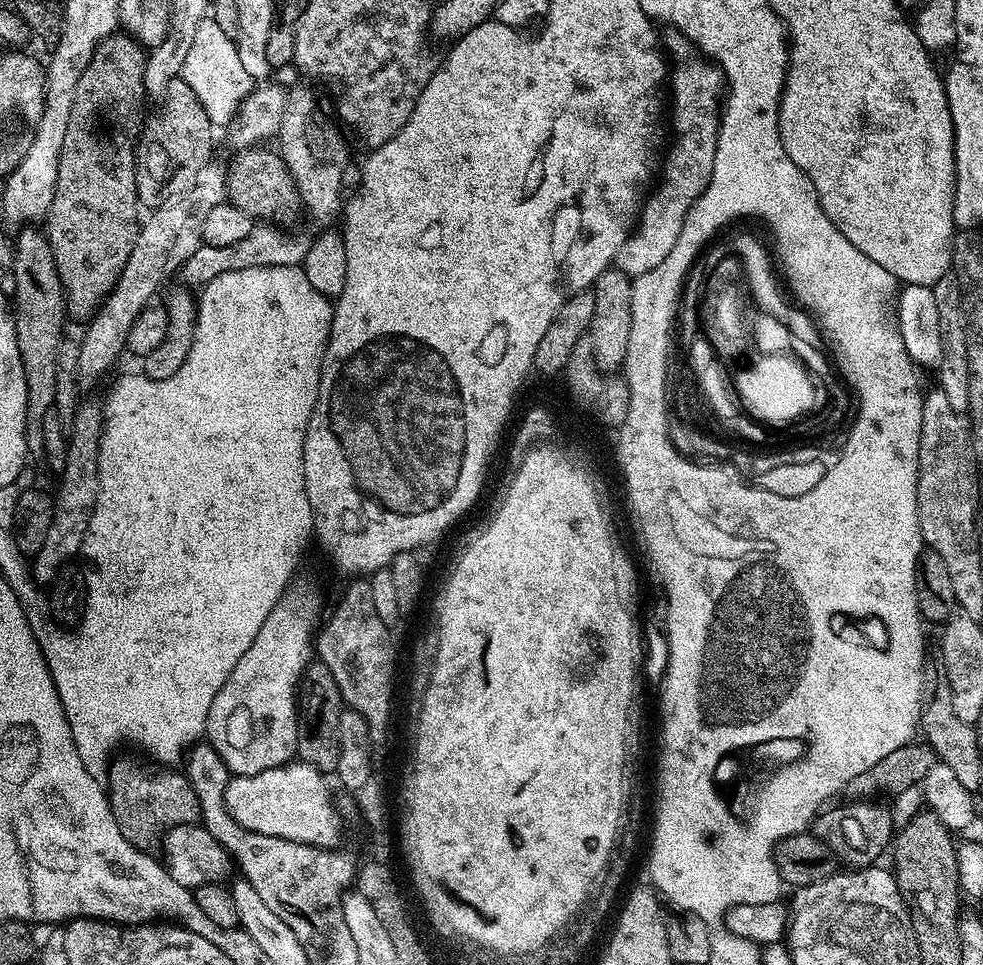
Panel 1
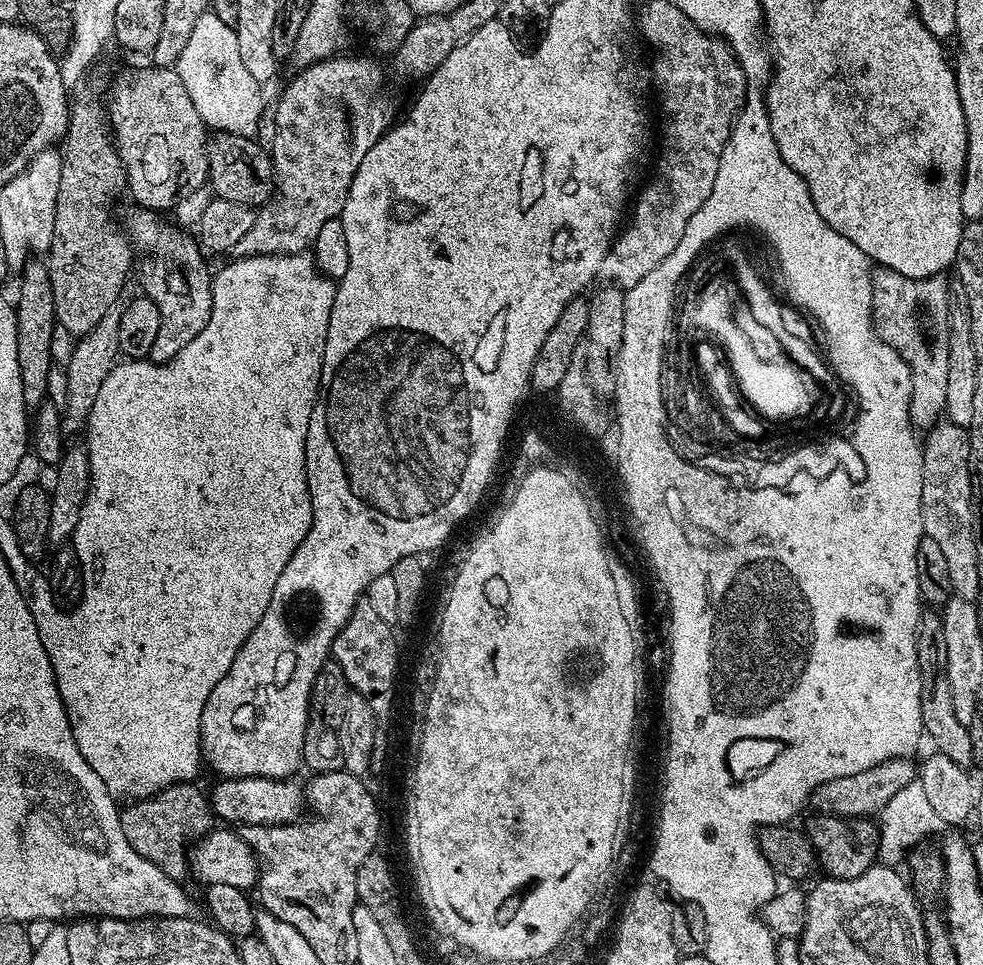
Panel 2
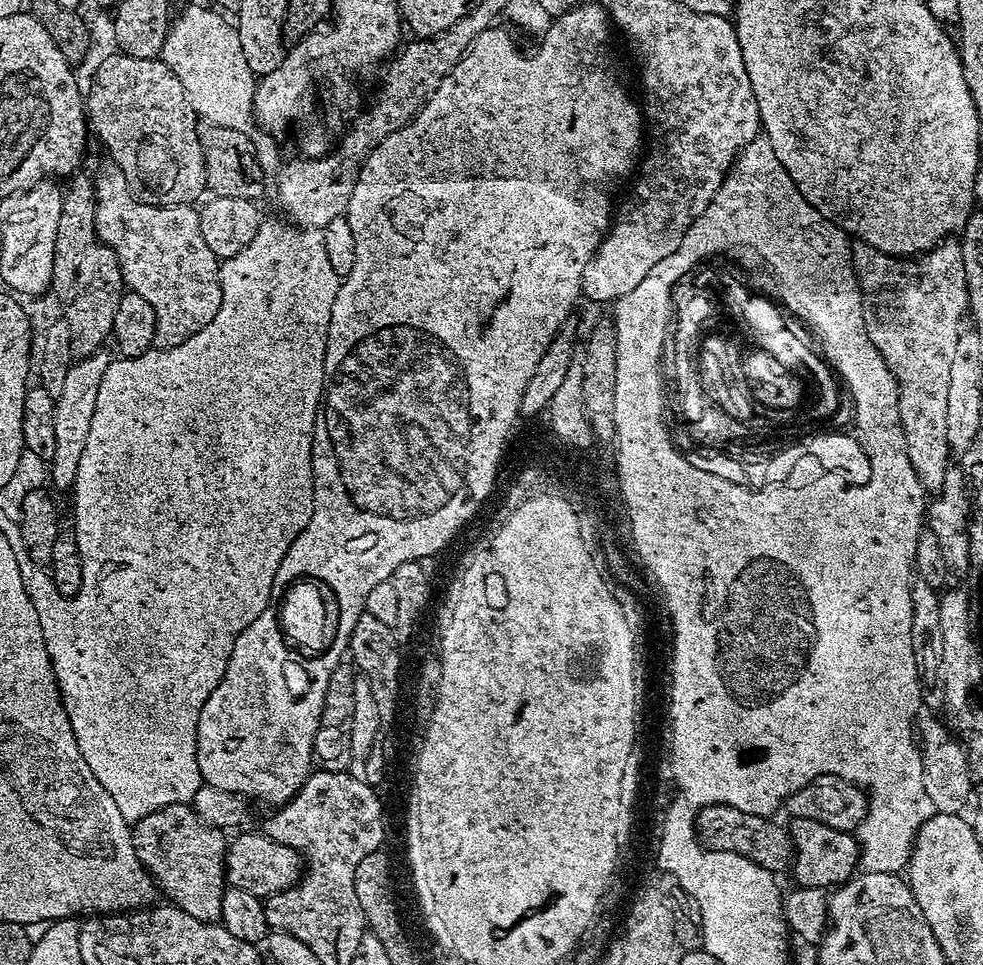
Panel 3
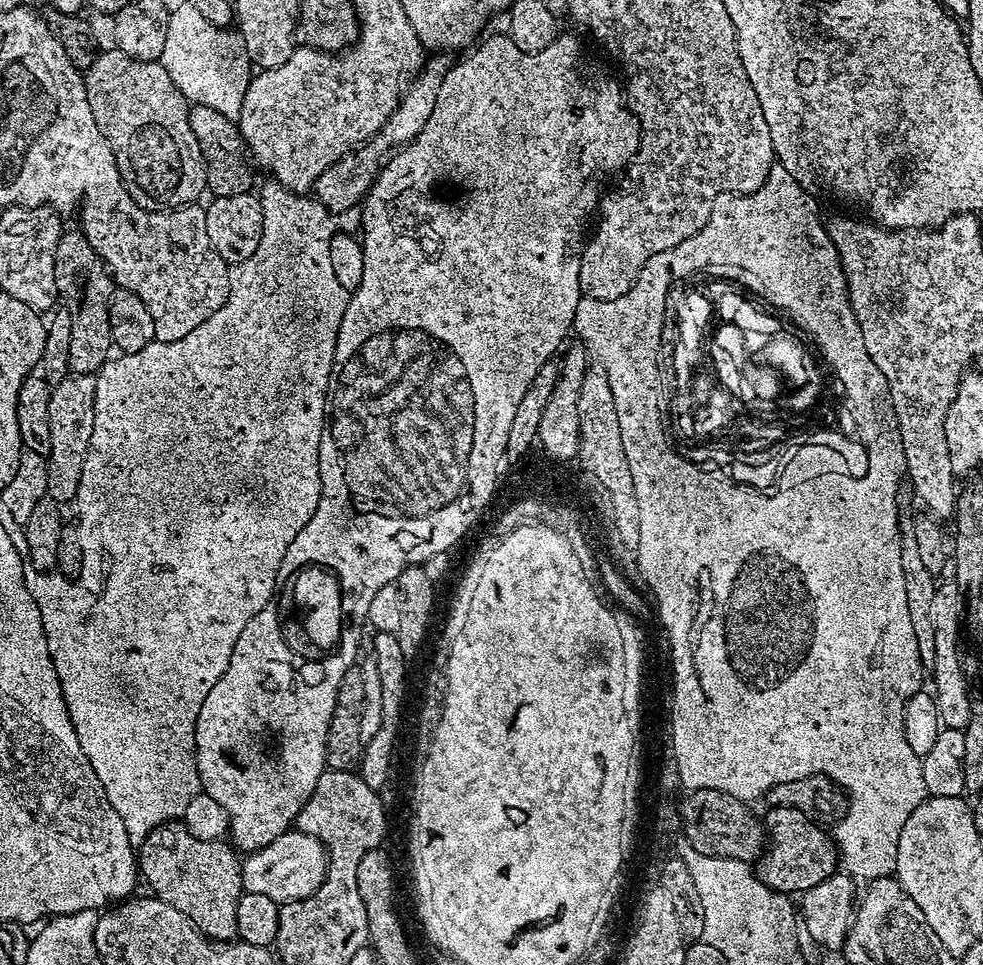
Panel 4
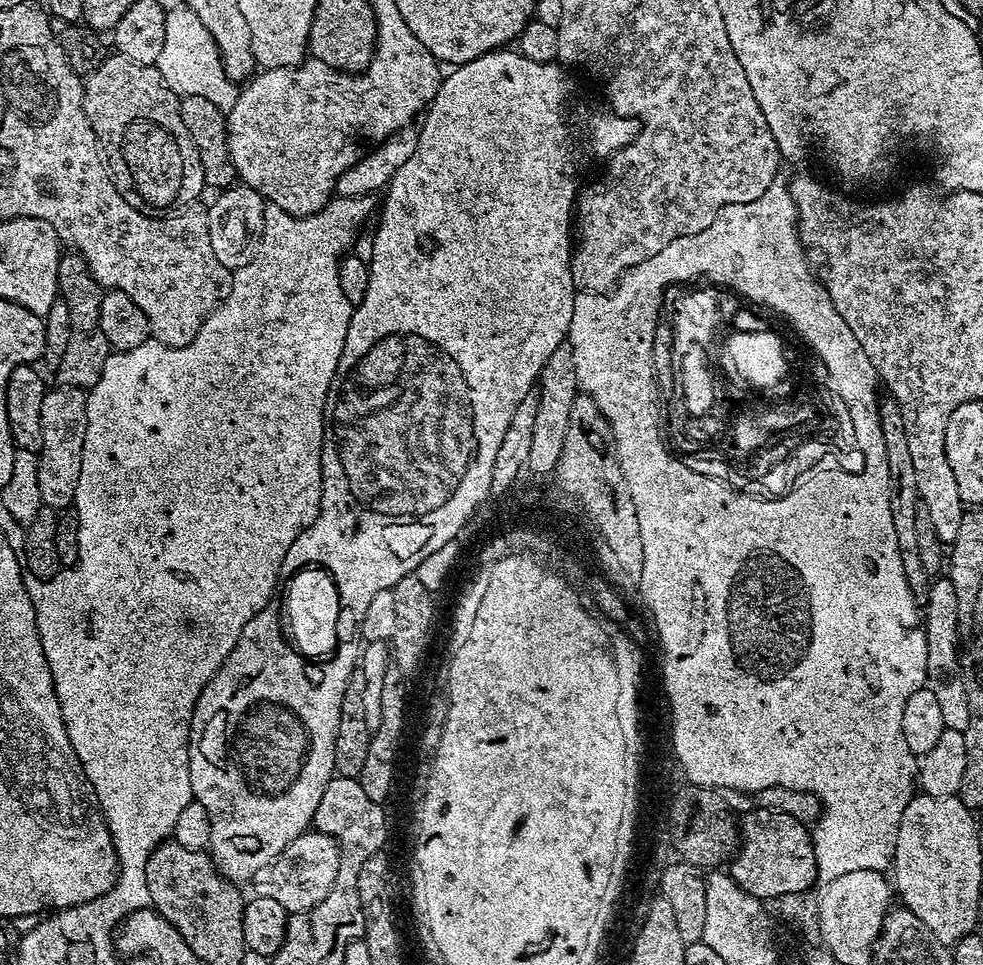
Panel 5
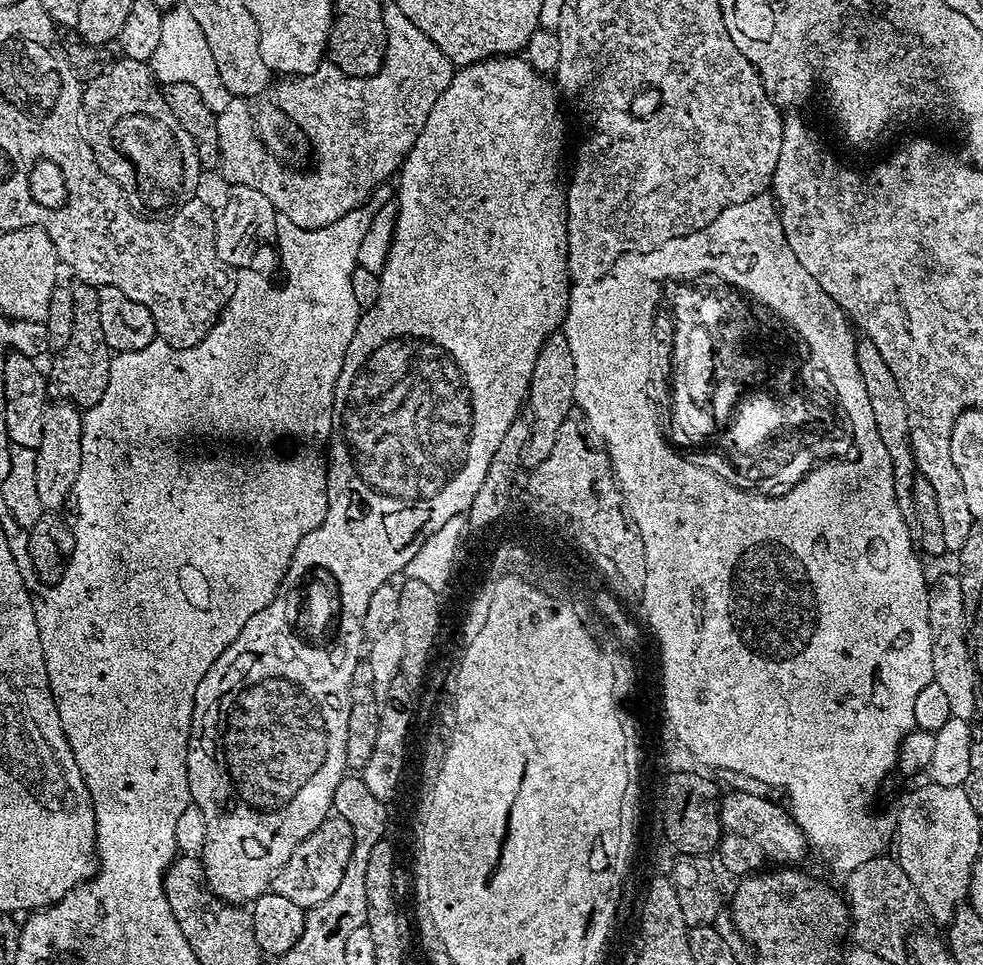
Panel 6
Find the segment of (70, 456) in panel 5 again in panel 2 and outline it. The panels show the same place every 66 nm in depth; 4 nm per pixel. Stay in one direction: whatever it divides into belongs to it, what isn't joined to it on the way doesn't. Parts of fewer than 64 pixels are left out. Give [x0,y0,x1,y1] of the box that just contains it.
[61,307,120,436]

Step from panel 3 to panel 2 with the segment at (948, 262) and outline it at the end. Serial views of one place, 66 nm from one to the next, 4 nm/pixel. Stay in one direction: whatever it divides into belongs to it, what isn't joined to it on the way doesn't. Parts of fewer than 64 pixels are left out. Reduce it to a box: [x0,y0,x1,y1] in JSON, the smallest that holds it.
[872,267,948,430]

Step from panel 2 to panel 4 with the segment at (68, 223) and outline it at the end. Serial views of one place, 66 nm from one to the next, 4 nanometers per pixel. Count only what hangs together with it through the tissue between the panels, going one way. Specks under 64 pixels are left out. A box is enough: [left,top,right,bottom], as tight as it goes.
[54,230,114,374]

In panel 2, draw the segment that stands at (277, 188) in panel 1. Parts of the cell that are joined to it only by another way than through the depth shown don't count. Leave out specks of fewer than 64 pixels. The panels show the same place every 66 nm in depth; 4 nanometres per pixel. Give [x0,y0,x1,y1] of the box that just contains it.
[208,132,274,206]

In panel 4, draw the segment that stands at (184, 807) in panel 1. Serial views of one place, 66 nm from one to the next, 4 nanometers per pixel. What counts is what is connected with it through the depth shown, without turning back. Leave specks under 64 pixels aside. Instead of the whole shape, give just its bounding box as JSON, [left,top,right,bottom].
[138,823,240,942]

